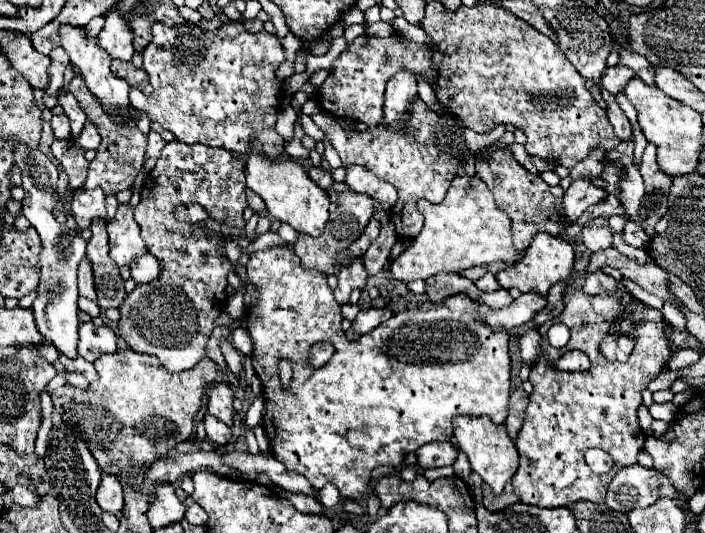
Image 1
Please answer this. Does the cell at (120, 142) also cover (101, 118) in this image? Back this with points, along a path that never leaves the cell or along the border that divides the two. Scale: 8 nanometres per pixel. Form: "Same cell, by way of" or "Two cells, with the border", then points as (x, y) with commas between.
Same cell, by way of (114, 130)

